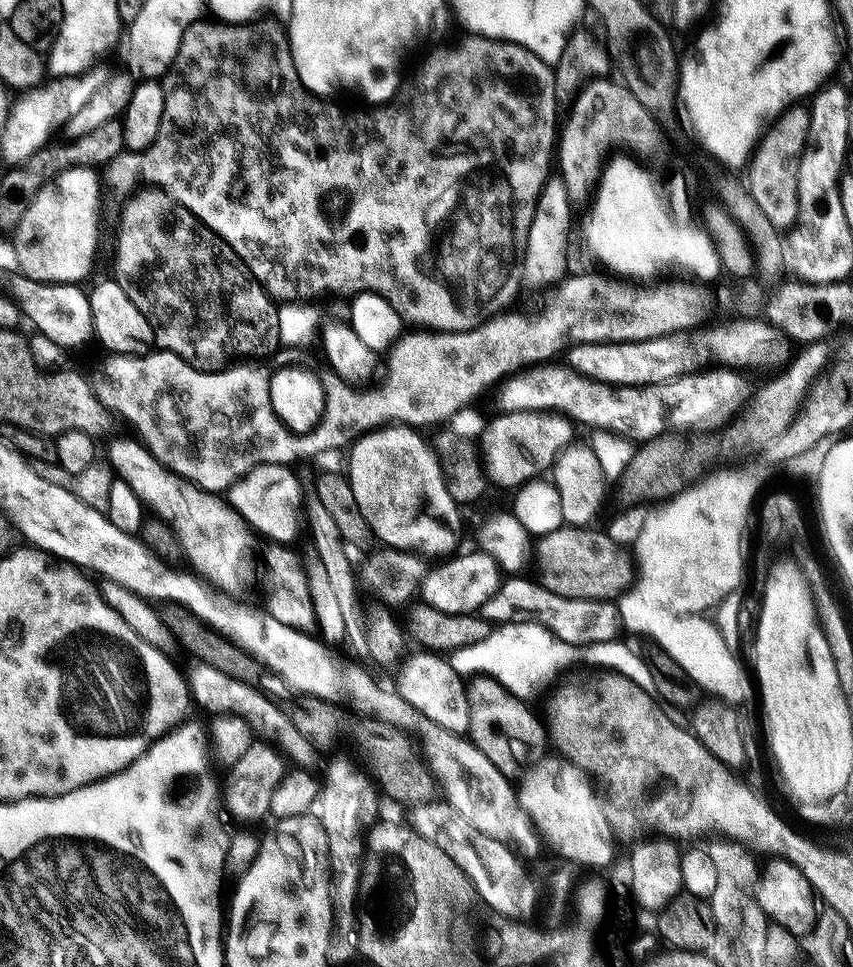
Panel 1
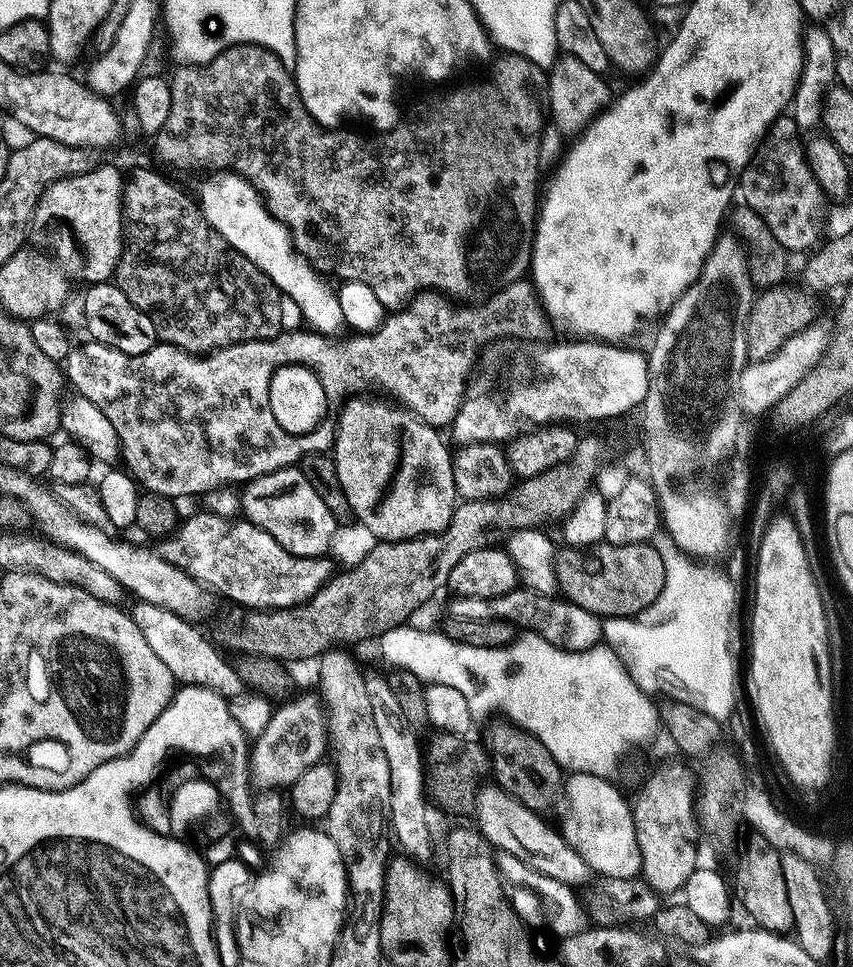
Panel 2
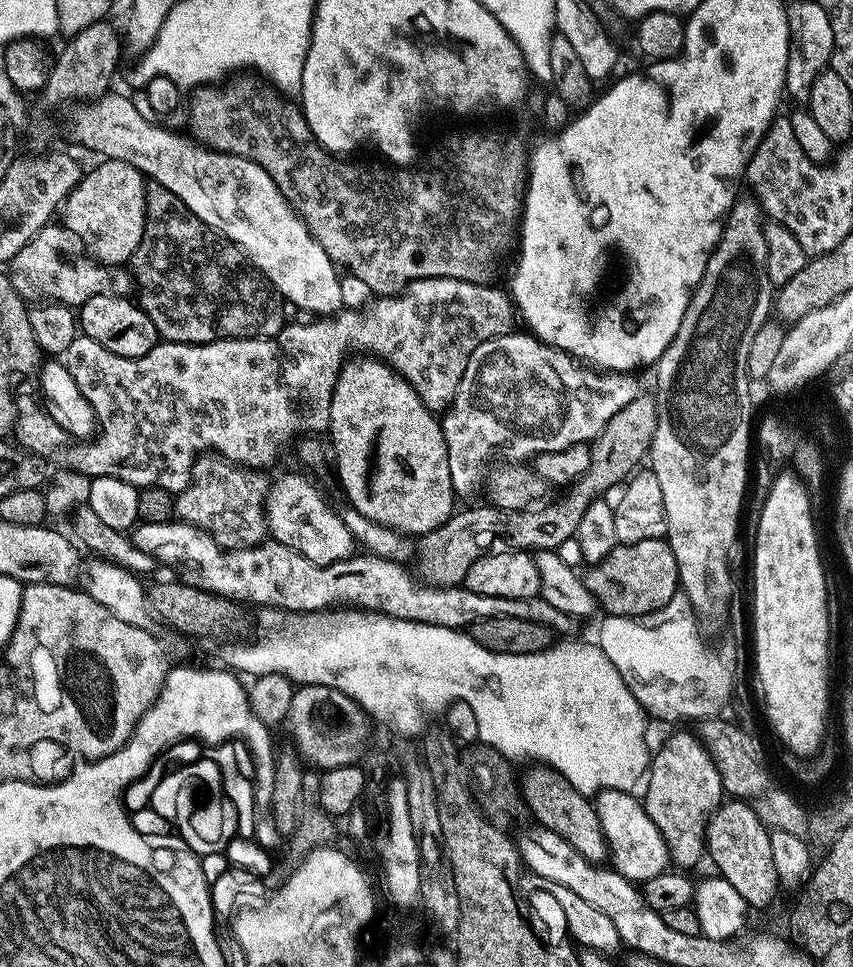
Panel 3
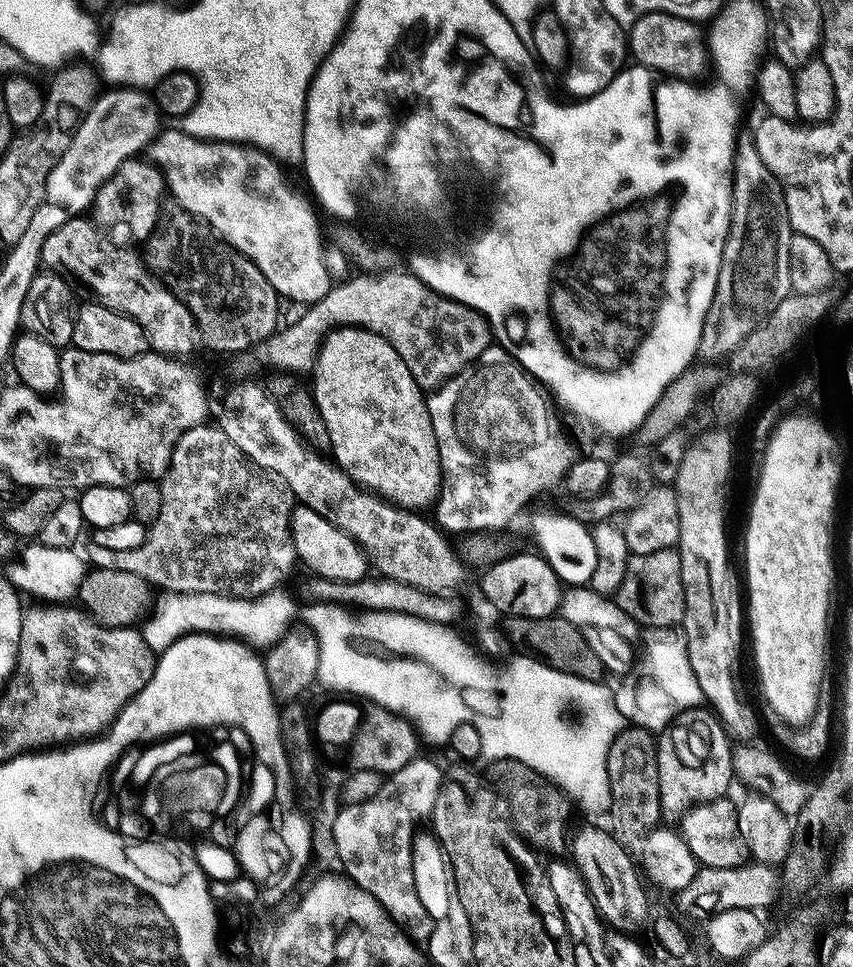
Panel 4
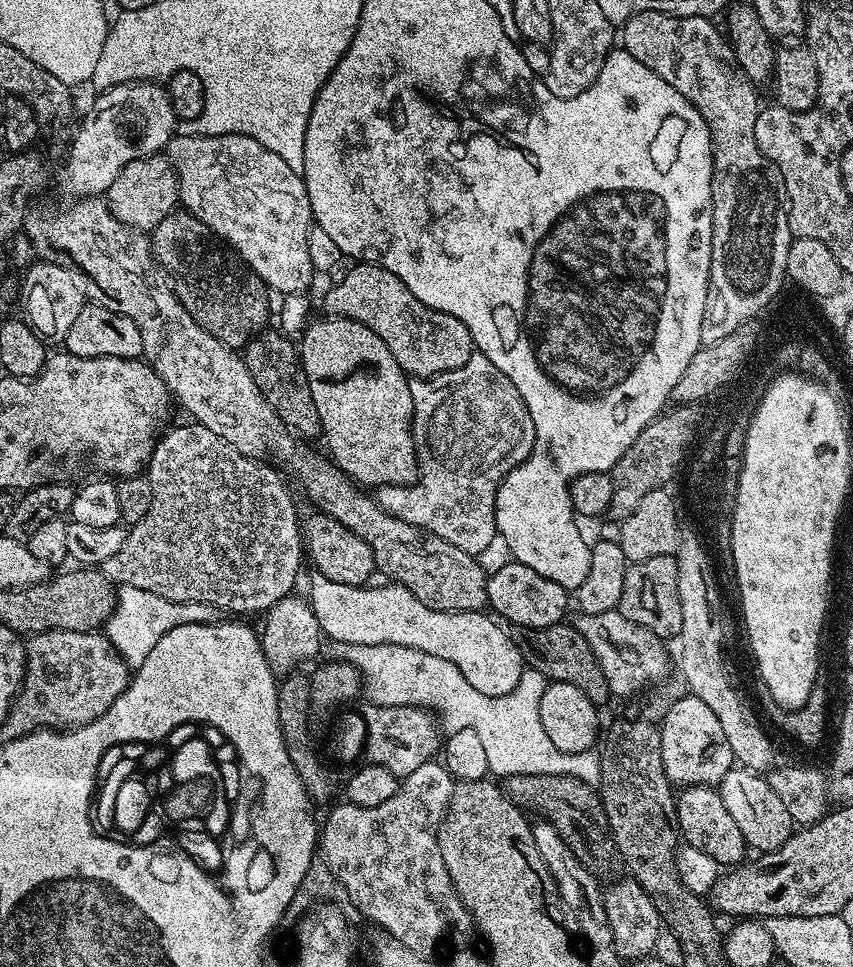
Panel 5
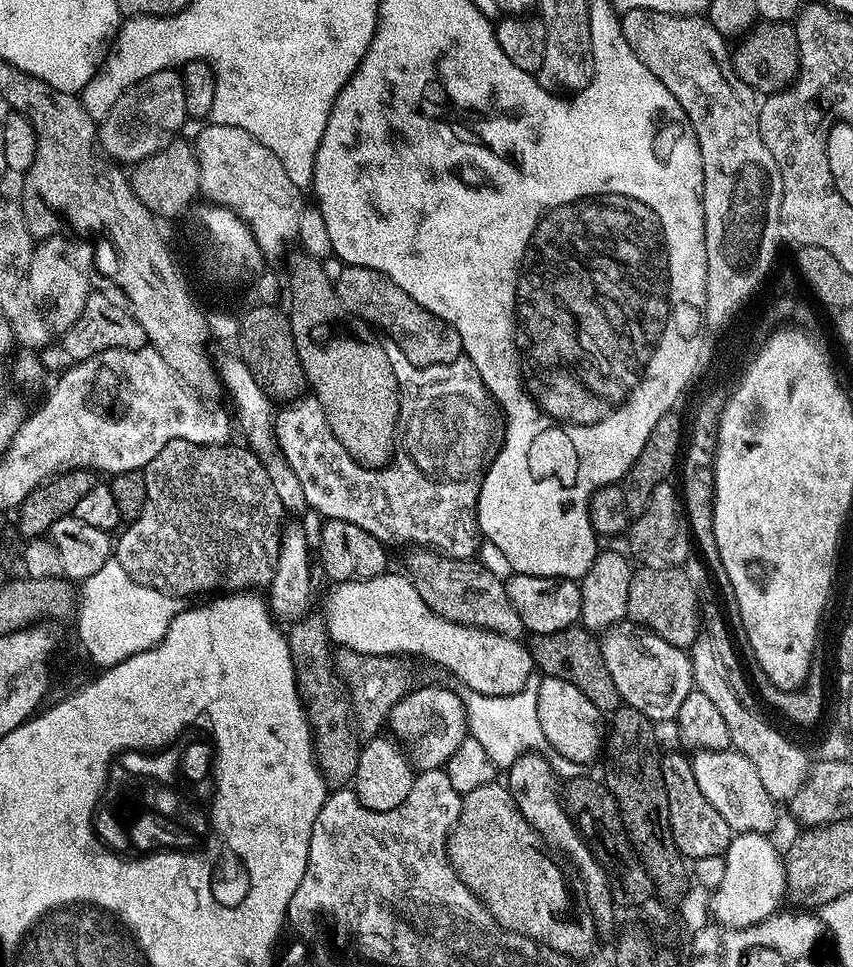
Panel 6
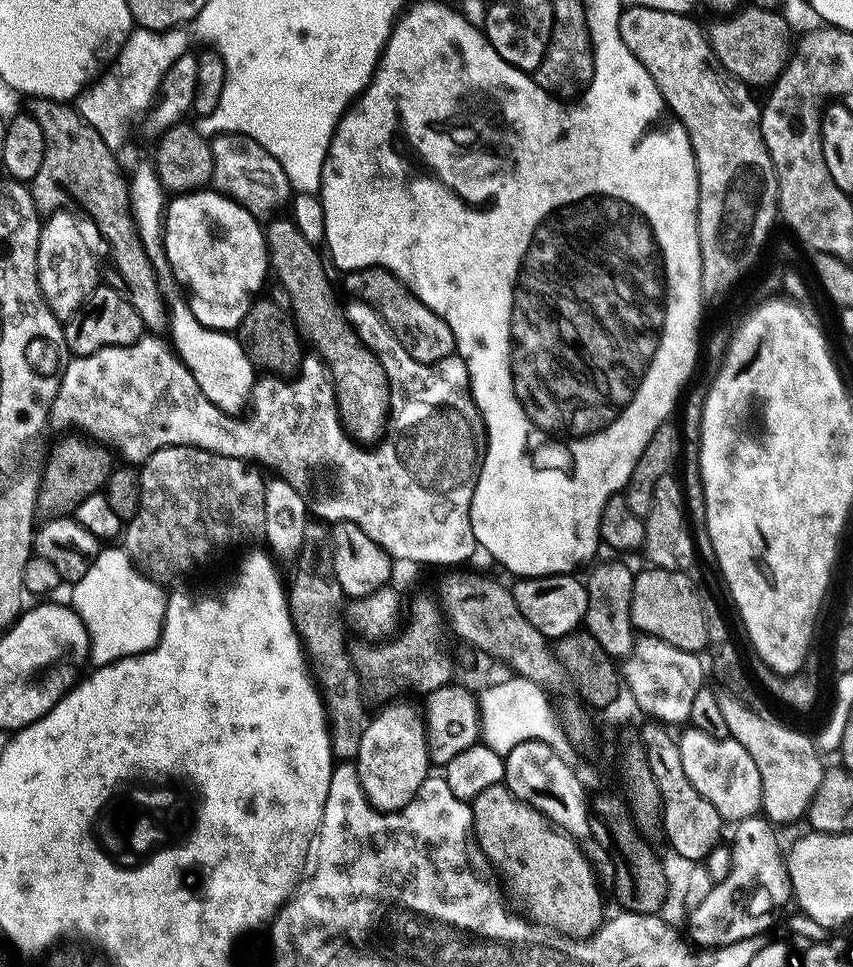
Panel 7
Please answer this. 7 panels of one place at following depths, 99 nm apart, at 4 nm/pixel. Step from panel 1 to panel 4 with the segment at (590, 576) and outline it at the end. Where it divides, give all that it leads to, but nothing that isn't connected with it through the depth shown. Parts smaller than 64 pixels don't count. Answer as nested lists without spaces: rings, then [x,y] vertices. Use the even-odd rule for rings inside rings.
[[[662,548],[645,556],[632,554],[629,555],[627,564],[622,582],[614,593],[617,606],[645,629],[675,629],[684,619],[684,591],[679,551],[676,548]]]

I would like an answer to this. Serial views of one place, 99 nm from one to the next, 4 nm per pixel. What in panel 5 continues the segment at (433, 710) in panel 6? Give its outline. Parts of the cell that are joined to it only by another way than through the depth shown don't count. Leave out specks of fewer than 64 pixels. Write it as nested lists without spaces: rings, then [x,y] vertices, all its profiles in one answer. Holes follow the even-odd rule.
[[[369,703],[367,707],[367,763],[382,766],[398,778],[414,774],[418,766],[433,763],[435,756],[432,755],[435,752],[437,755],[442,748],[442,728],[437,717],[429,709],[414,706],[381,706],[374,703]]]

